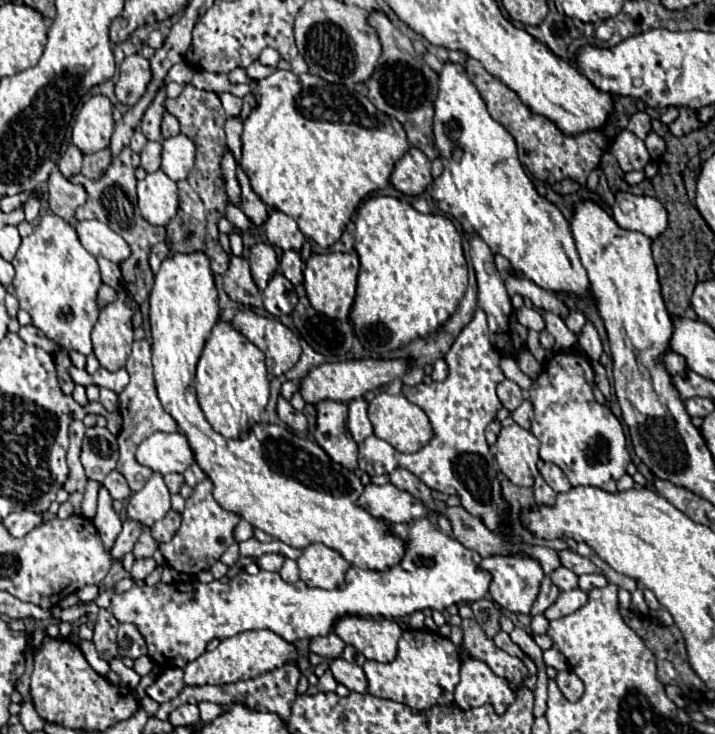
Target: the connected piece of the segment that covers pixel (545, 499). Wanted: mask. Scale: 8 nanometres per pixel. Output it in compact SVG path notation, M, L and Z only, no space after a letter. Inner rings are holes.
M542 476L536 478L532 490L534 490L534 498L536 498L538 506L554 506L556 504L556 492L544 482Z

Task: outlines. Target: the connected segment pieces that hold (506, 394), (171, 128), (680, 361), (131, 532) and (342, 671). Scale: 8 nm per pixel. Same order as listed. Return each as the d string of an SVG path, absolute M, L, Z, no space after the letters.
M508 378L498 384L498 398L500 398L502 406L504 406L508 412L516 410L516 406L520 406L520 402L524 400L518 384L512 382L512 380L508 380Z
M166 112L164 118L162 118L162 136L164 136L164 138L170 138L170 136L174 136L174 134L178 134L178 132L180 132L178 120L176 120L170 112Z
M668 352L668 354L664 356L664 364L666 364L666 370L668 370L672 376L678 374L678 372L682 372L682 368L686 368L684 358L680 358L680 354L672 354L672 352Z
M126 520L126 522L124 522L124 528L122 528L120 536L116 538L114 548L110 550L112 560L122 560L122 556L134 548L134 544L136 544L142 528L144 528L144 526L140 526L140 522L132 522L132 520Z
M336 658L330 662L330 670L332 670L336 682L344 684L350 692L364 694L368 690L368 680L366 680L366 674L360 666L350 664L344 658Z

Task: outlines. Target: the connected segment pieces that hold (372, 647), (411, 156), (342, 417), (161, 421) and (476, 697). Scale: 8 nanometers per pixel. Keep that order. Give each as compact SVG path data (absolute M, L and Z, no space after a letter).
M346 616L336 622L334 632L346 644L358 648L368 660L392 662L398 654L398 640L402 628L394 620L385 618Z
M410 148L394 166L390 182L396 190L408 196L418 196L432 182L430 176L430 160L422 150Z
M324 400L316 406L316 410L316 442L326 450L326 454L334 462L342 464L348 470L354 470L358 466L358 444L346 428L348 406L342 402Z
M146 340L134 342L132 344L132 354L128 356L126 362L126 370L130 374L130 384L124 388L122 392L122 400L126 400L126 412L122 410L122 430L118 434L118 444L120 444L120 460L116 470L126 478L130 490L140 490L146 480L152 476L152 470L146 466L140 466L134 458L136 446L148 438L154 432L176 432L178 426L174 422L174 418L170 414L166 414L160 406L160 400L156 396L156 386L154 386L154 378L152 378L152 362L150 362L150 344Z
M472 656L460 658L460 682L454 690L454 706L458 710L490 704L502 716L516 700L516 692L518 688L512 688L506 678L496 676L486 662Z

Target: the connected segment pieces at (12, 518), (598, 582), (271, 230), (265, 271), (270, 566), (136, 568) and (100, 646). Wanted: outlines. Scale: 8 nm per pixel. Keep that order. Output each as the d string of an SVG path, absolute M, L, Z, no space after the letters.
M22 510L22 512L14 512L14 514L6 516L2 522L10 534L20 538L20 536L26 536L30 530L34 530L36 526L42 524L42 514L36 514L32 510Z
M582 574L580 578L578 578L578 586L582 588L582 590L592 590L592 588L602 588L602 586L606 586L608 582L606 582L606 578L602 576L602 574Z
M270 210L270 216L262 228L272 246L276 246L280 250L300 252L300 248L304 244L304 234L298 230L296 222L290 216L286 216L278 210Z
M270 244L252 246L248 262L250 262L250 270L252 270L252 278L254 278L256 286L260 290L264 290L268 280L274 276L276 268L278 268L278 256L276 256L274 248Z
M264 554L264 556L260 556L258 560L256 560L256 564L258 564L258 568L260 570L270 570L270 572L278 572L280 568L282 568L282 564L284 564L284 556L280 556L280 554Z
M140 558L140 560L134 560L134 566L132 566L130 574L132 574L134 580L144 580L154 568L156 568L154 558Z
M100 608L94 624L94 644L104 660L112 660L114 656L118 656L116 630L118 630L118 620L108 610Z

